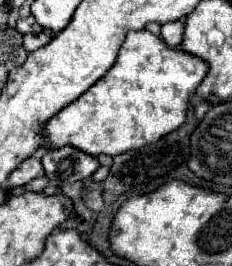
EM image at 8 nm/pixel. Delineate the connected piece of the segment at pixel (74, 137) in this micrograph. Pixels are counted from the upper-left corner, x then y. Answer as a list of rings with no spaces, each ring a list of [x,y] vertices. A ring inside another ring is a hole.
[[[131,31],[115,65],[75,103],[63,107],[47,123],[49,147],[75,145],[91,155],[119,155],[147,147],[187,121],[191,97],[207,75],[209,65],[187,51],[165,45],[149,31]]]

